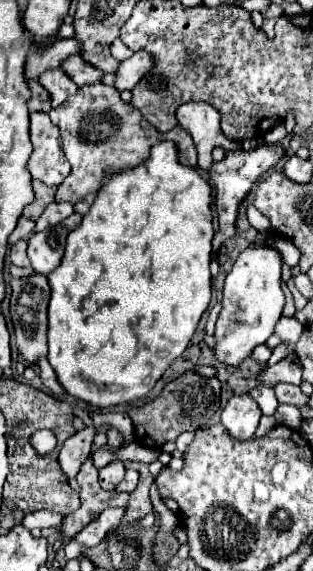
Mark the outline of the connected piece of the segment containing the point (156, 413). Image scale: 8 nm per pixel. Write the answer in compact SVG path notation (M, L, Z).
M193 371L183 373L179 379L165 385L159 397L143 407L129 409L129 417L135 425L135 441L149 449L159 449L167 441L175 441L183 431L195 431L205 427L219 411L221 383L215 377L201 377Z

